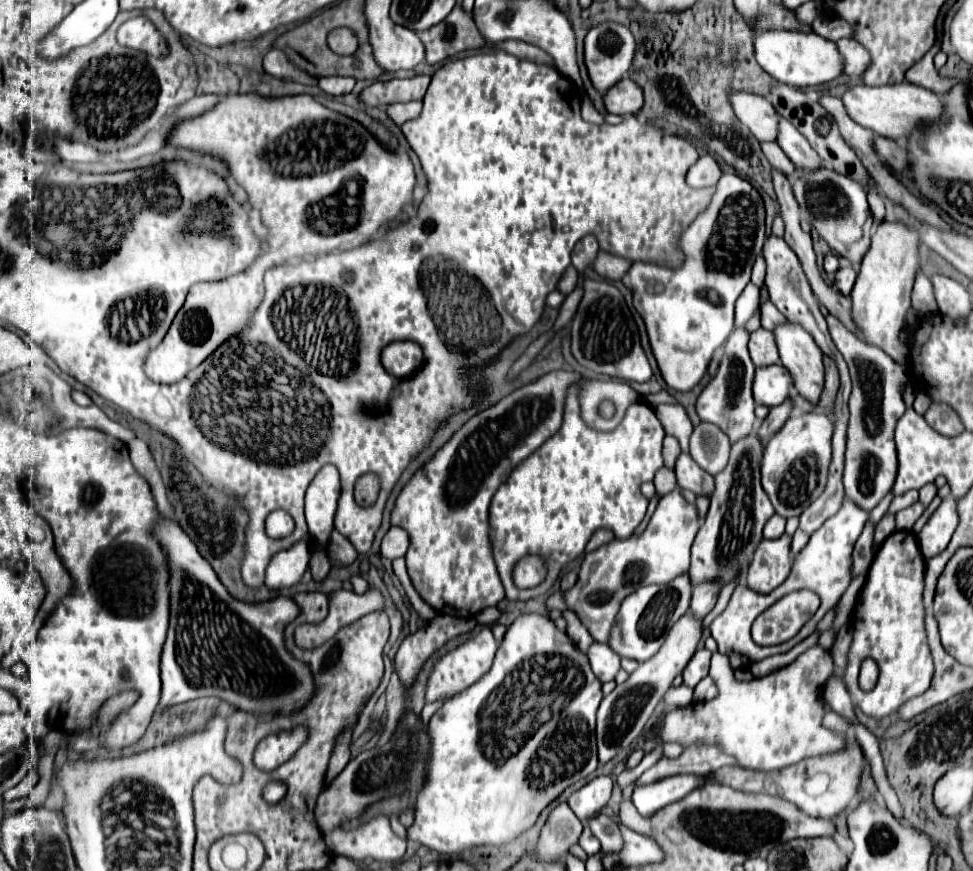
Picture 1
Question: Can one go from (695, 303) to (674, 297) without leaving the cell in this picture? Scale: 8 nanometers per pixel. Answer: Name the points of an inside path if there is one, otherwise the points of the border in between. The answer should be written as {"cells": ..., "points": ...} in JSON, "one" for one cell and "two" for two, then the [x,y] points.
{"cells":"one","points":[[680,306]]}

